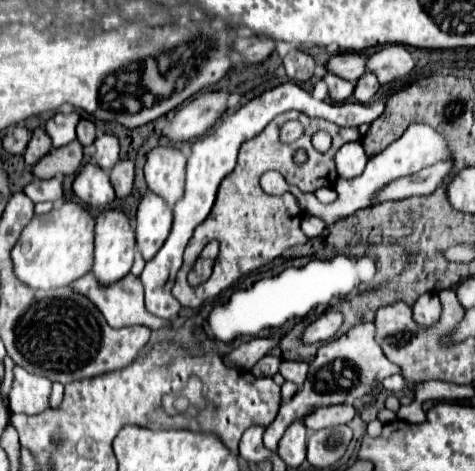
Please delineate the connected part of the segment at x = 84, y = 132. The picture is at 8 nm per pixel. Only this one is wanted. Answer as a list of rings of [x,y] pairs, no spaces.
[[[82,118],[80,124],[78,124],[78,142],[82,146],[90,146],[94,140],[96,140],[96,128],[94,128],[94,124],[90,120]]]

